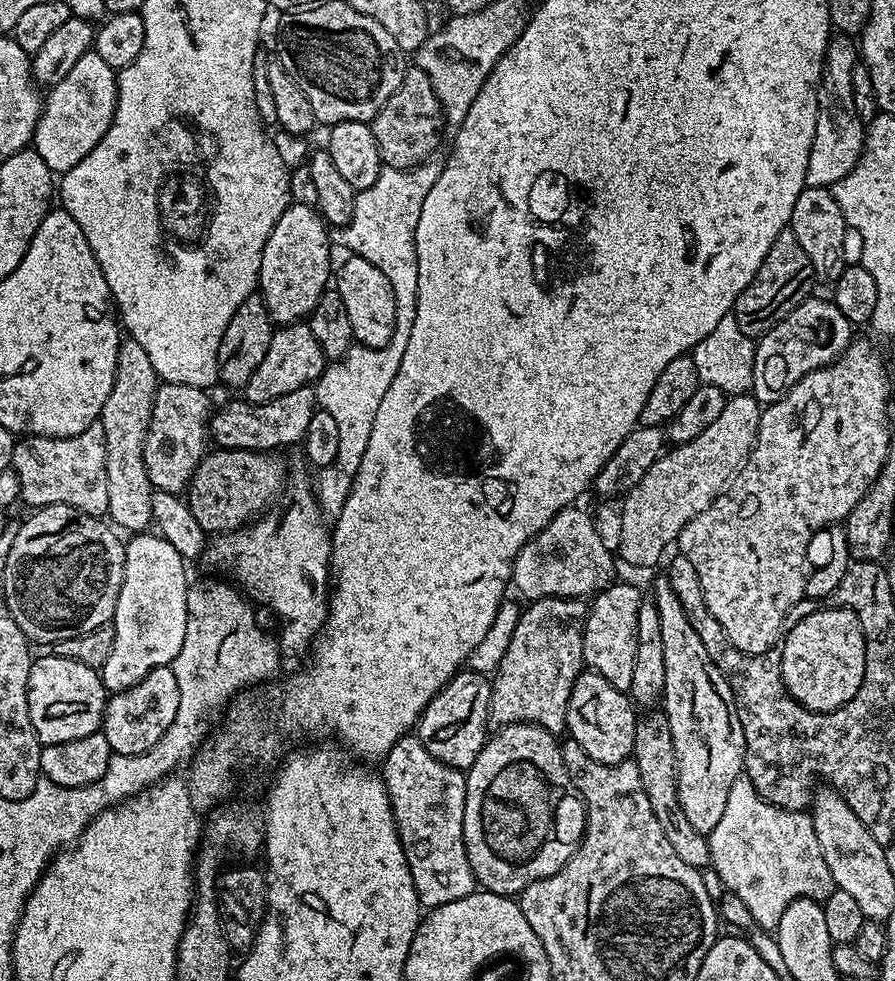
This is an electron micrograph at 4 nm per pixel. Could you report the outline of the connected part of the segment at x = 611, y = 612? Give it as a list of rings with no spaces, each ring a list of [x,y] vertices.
[[[613,582],[591,597],[588,617],[584,623],[582,654],[591,671],[602,674],[610,686],[628,692],[634,678],[634,653],[638,650],[638,610],[642,593],[632,584]]]

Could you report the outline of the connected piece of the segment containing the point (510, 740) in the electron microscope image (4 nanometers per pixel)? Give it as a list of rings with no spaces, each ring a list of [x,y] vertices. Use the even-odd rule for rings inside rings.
[[[505,724],[489,735],[474,766],[467,768],[464,845],[470,870],[483,891],[515,897],[530,882],[558,874],[584,839],[584,801],[571,785],[560,745],[553,733],[537,724]]]

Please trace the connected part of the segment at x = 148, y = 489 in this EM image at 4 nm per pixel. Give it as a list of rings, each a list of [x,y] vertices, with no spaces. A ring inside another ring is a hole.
[[[121,339],[114,370],[114,386],[110,386],[110,398],[106,398],[98,422],[106,434],[106,490],[110,494],[106,516],[117,529],[125,528],[128,534],[143,533],[153,523],[154,489],[146,474],[142,450],[157,387],[158,377],[150,362],[150,354],[142,350],[137,340]]]

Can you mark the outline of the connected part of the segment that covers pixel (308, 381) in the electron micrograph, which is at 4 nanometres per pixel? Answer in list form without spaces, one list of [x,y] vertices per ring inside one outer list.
[[[297,322],[277,327],[270,338],[266,358],[262,358],[258,370],[254,370],[254,374],[250,374],[247,384],[243,385],[243,399],[250,404],[265,404],[299,388],[315,385],[320,375],[324,373],[325,367],[324,355],[308,323]]]

